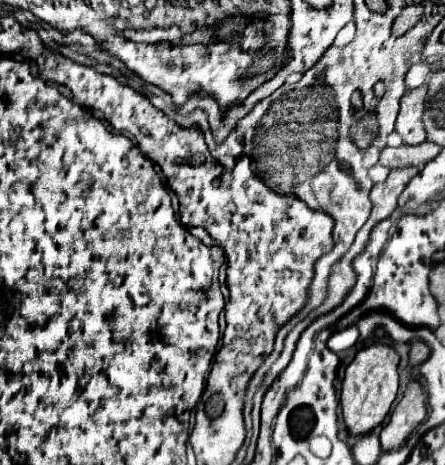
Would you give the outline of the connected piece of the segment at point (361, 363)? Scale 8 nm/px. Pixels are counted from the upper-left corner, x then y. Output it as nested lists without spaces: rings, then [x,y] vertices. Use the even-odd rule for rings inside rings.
[[[372,343],[360,349],[354,361],[346,367],[340,405],[344,413],[344,423],[352,435],[372,431],[388,415],[390,405],[398,395],[398,363],[400,363],[400,355],[394,351],[394,347],[384,343]]]

